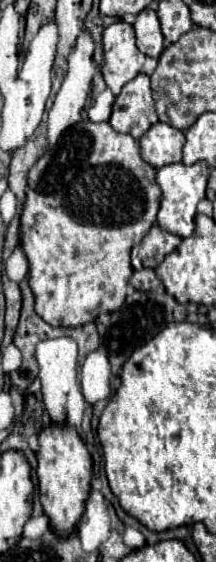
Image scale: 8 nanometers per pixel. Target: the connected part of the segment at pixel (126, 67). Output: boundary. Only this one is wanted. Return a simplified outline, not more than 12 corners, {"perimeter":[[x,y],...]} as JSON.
{"perimeter":[[123,20],[103,32],[103,78],[117,96],[145,56]]}

